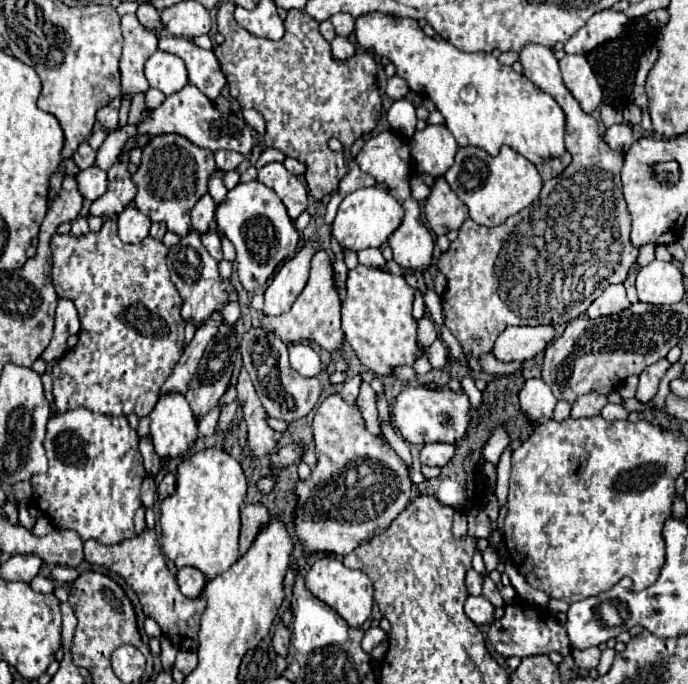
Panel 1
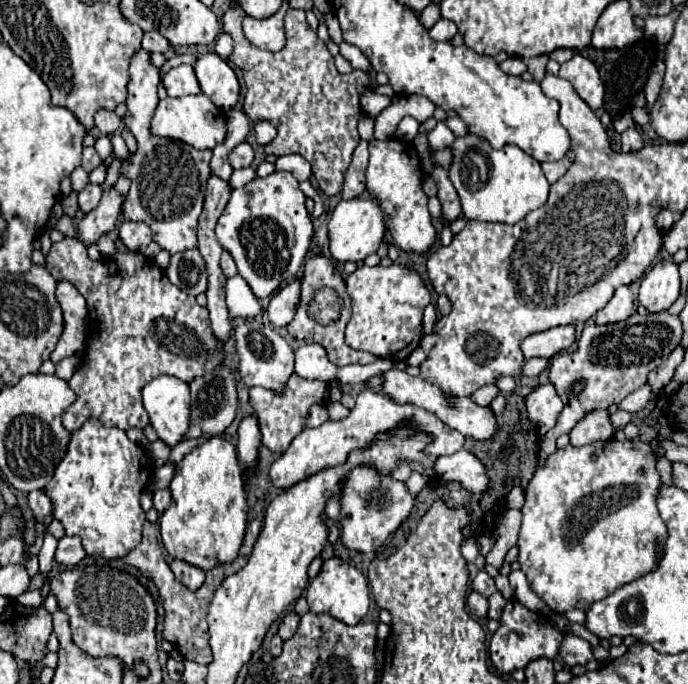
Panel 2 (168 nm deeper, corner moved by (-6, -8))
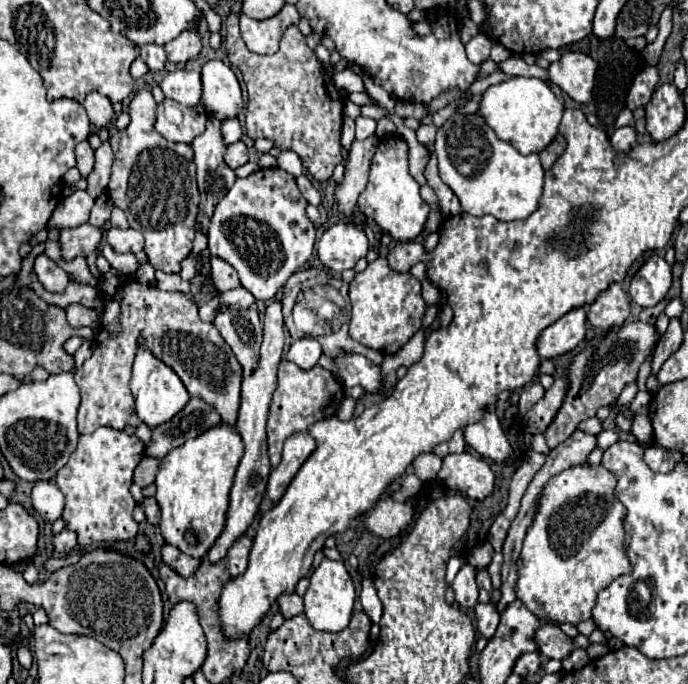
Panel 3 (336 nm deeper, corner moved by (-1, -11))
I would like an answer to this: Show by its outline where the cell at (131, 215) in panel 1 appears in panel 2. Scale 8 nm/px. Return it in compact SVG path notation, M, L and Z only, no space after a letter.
M123 222L119 228L119 240L129 250L143 250L151 242L151 228L143 222Z

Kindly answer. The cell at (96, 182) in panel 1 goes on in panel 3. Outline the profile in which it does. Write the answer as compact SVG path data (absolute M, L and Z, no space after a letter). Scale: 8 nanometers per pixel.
M74 191L68 199L58 203L48 225L60 227L60 229L78 227L78 225L88 221L92 205L94 205L94 199L88 195L88 191Z

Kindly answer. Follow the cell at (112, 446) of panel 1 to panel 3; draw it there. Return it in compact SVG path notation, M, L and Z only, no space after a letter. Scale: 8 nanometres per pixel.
M98 427L90 435L80 435L78 449L68 463L56 473L54 483L66 497L62 519L68 531L78 535L82 549L92 549L100 543L130 541L138 533L138 523L132 519L136 507L130 485L134 469L144 457L144 447L136 435L126 435L112 427Z

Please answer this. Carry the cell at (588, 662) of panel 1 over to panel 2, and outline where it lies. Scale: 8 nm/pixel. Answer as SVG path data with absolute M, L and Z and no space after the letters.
M565 634L561 646L559 646L559 656L563 658L565 666L577 666L577 664L585 664L593 658L591 652L591 644L585 642L579 636L573 634Z

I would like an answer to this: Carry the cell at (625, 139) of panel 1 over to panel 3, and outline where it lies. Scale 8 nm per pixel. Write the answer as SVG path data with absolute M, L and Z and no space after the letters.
M620 127L614 131L610 141L616 151L622 151L622 153L632 151L636 147L636 131L632 127Z

